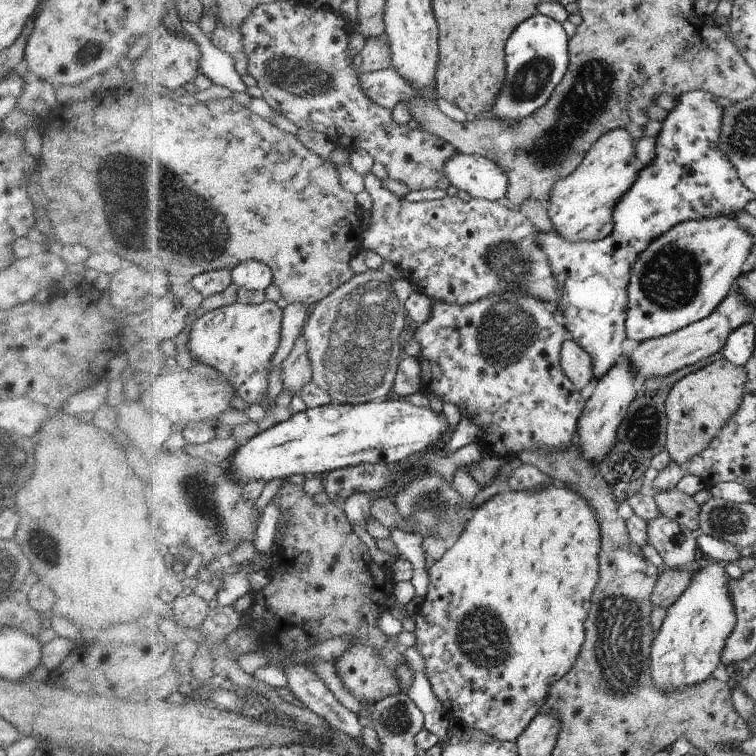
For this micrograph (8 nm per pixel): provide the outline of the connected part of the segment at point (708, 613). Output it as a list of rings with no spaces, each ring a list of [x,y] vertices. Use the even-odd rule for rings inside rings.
[[[712,562],[695,572],[688,588],[667,608],[665,619],[655,633],[651,652],[653,680],[658,690],[669,693],[700,684],[722,662],[723,648],[737,623],[728,584],[726,570]]]

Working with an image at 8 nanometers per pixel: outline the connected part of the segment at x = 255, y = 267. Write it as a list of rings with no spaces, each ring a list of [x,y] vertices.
[[[249,260],[233,269],[235,284],[245,289],[264,291],[275,284],[275,272],[265,262]]]

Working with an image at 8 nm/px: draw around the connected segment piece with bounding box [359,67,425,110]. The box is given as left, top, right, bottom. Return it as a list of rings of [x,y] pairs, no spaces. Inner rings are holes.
[[[394,67],[371,73],[360,72],[363,87],[367,94],[378,104],[394,110],[398,102],[416,95],[425,98],[410,81],[402,78]]]

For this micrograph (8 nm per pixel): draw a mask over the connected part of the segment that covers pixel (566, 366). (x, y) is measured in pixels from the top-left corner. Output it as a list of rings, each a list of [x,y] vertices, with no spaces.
[[[572,338],[563,343],[561,363],[563,371],[578,386],[579,390],[594,379],[594,364],[590,354]]]

